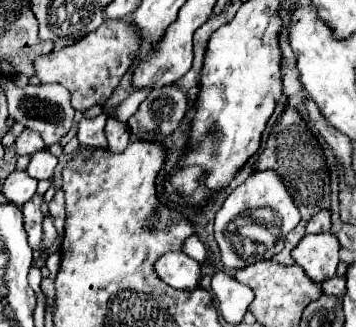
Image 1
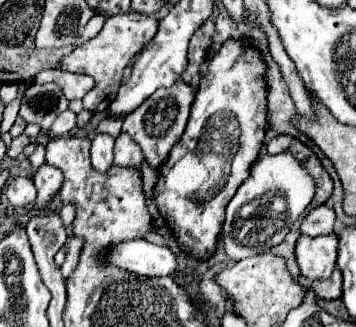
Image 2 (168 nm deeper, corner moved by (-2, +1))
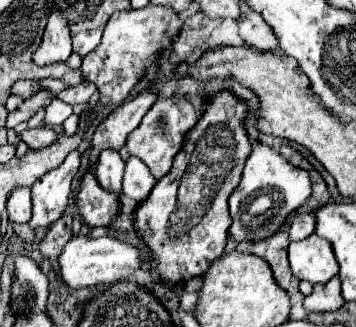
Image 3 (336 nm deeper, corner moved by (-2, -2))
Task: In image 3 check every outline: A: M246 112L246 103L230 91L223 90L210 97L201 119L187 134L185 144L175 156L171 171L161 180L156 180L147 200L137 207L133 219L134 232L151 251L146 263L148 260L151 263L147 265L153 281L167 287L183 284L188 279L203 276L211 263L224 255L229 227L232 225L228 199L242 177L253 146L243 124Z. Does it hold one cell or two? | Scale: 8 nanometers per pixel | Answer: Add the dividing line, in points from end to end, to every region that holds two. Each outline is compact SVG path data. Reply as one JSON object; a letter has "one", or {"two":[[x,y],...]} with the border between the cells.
{"A":"one"}

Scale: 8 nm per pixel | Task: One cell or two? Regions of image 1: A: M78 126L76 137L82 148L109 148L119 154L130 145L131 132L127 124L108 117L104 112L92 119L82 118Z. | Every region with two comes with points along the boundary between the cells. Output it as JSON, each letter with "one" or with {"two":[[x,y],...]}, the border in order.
{"A":{"two":[[108,117],[104,125],[108,147]]}}

